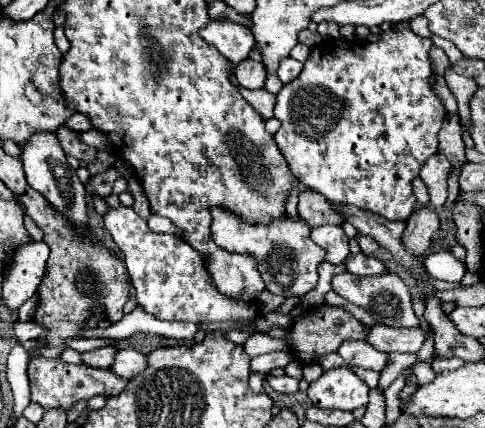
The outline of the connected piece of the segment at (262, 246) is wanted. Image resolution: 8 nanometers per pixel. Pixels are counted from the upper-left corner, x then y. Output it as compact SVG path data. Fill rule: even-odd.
M212 207L212 239L218 247L224 247L232 253L248 253L256 257L258 271L266 283L266 289L280 297L290 295L306 295L318 283L318 265L324 261L324 251L320 245L312 243L310 233L312 227L298 219L292 219L284 213L280 219L272 219L268 225L246 223L238 219L236 213L228 211L226 207Z

